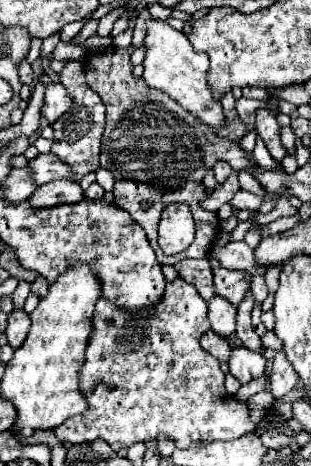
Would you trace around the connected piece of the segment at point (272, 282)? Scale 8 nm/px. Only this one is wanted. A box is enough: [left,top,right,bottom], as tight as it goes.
[265,266,281,294]

